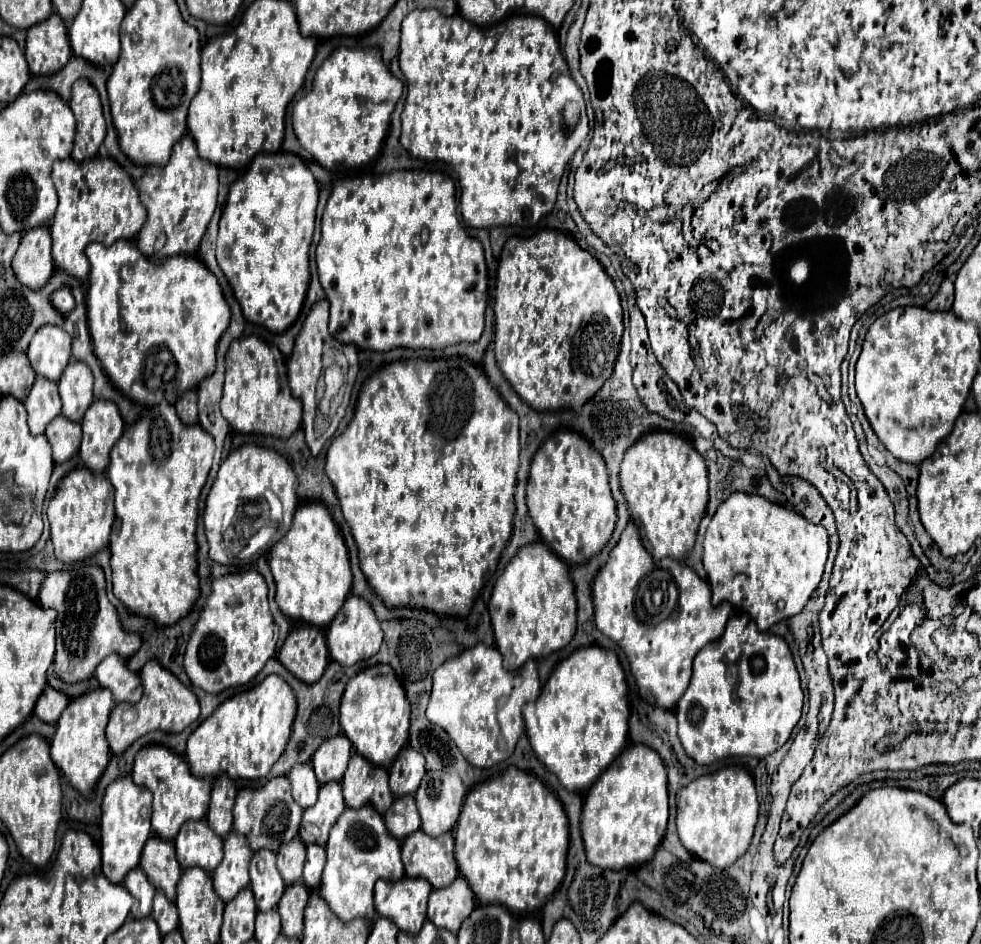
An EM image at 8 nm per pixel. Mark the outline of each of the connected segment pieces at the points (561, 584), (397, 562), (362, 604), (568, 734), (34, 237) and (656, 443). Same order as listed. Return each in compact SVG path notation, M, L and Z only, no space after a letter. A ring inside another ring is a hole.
M532 543L522 547L516 553L516 557L506 565L500 579L496 581L488 611L492 617L496 645L504 657L506 669L514 671L522 667L528 659L546 657L558 649L564 649L576 633L576 597L574 597L574 583L568 575L566 563L544 543Z
M450 357L436 361L394 361L374 373L360 391L354 419L346 427L346 431L336 437L328 449L326 457L326 473L334 483L334 489L340 499L342 513L346 523L352 529L352 535L360 553L360 569L368 577L368 583L378 593L386 607L416 607L428 609L436 615L450 617L466 617L478 593L484 587L486 575L496 571L498 559L510 541L512 535L512 519L514 519L514 491L516 491L516 473L520 461L520 441L518 441L518 415L502 403L502 399L492 389L490 381L482 373L480 367L472 365L468 359Z
M350 595L344 603L344 607L340 609L340 613L334 617L334 621L328 627L328 651L330 657L334 661L338 661L340 665L356 665L362 659L372 657L382 643L382 629L380 629L380 621L376 619L372 607L358 595Z
M596 645L580 647L558 663L540 697L526 703L522 715L536 757L568 791L586 793L628 743L628 687L616 653Z
M36 227L24 233L20 247L14 255L12 269L18 281L30 289L42 289L54 273L54 259L50 253L48 227Z
M652 431L646 433L646 437L640 437L628 451L622 461L620 469L620 487L626 497L632 521L638 525L642 533L642 541L654 561L660 561L662 557L672 557L678 561L684 561L686 555L694 547L696 531L700 525L700 519L704 517L706 503L708 503L708 471L702 455L694 449L694 445L674 433L668 431Z

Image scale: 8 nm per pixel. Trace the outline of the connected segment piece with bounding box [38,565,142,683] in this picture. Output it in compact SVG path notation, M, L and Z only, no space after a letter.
M86 565L78 571L48 573L38 601L46 609L56 609L56 657L54 673L66 683L86 681L94 675L98 663L110 653L130 659L142 645L140 635L126 633L118 621L114 605L106 597L104 571L98 565Z

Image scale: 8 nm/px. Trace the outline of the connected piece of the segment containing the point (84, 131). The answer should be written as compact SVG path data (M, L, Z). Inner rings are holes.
M78 79L72 87L70 109L76 117L76 137L72 159L86 161L98 155L98 149L106 135L106 121L102 115L102 103L94 85L86 79Z

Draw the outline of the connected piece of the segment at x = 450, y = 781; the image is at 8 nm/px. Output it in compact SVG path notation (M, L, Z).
M428 771L416 791L422 831L430 837L452 831L458 821L464 797L466 787L456 773Z

